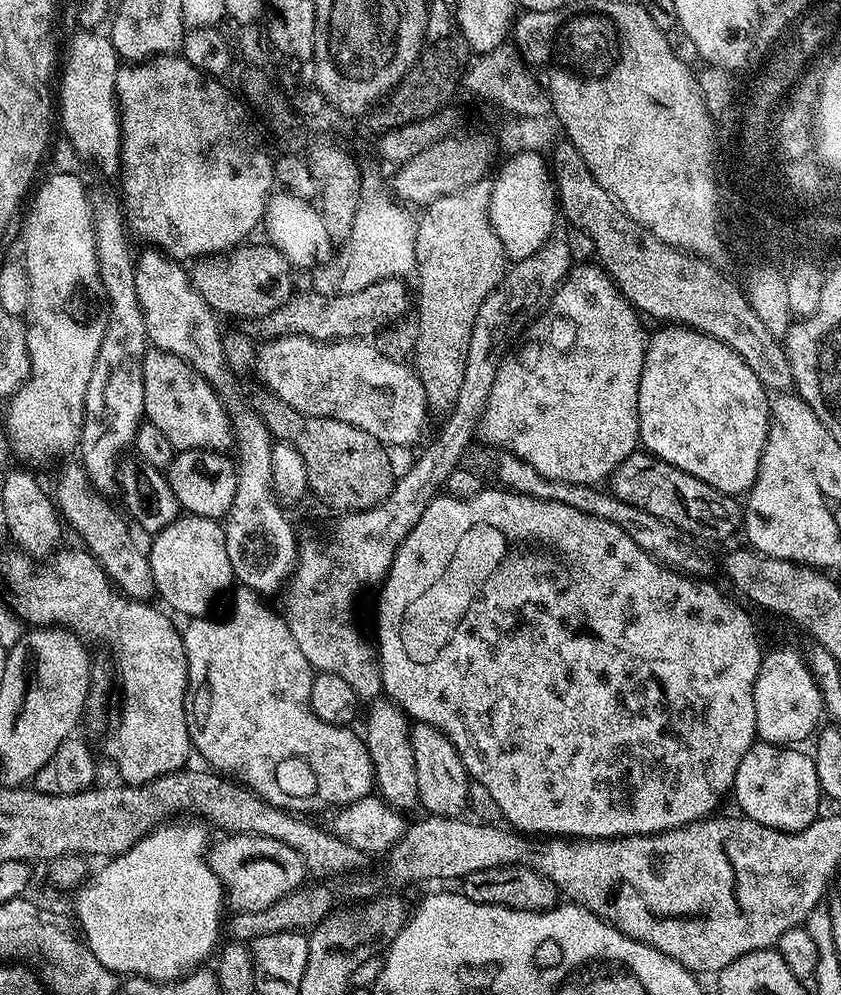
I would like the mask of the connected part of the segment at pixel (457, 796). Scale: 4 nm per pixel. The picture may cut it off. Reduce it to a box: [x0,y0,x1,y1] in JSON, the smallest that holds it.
[409,722,470,816]

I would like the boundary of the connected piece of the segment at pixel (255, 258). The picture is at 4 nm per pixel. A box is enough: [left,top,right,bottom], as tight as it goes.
[189,246,294,318]

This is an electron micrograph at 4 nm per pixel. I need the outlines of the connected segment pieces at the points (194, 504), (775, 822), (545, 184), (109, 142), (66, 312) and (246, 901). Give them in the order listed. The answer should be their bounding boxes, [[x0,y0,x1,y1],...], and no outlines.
[[166,448,238,520],[734,742,822,832],[488,151,558,262],[60,30,120,176],[2,172,106,462],[208,832,306,912]]

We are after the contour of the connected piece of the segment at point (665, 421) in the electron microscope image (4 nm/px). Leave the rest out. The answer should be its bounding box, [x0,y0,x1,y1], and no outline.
[638,326,770,494]

